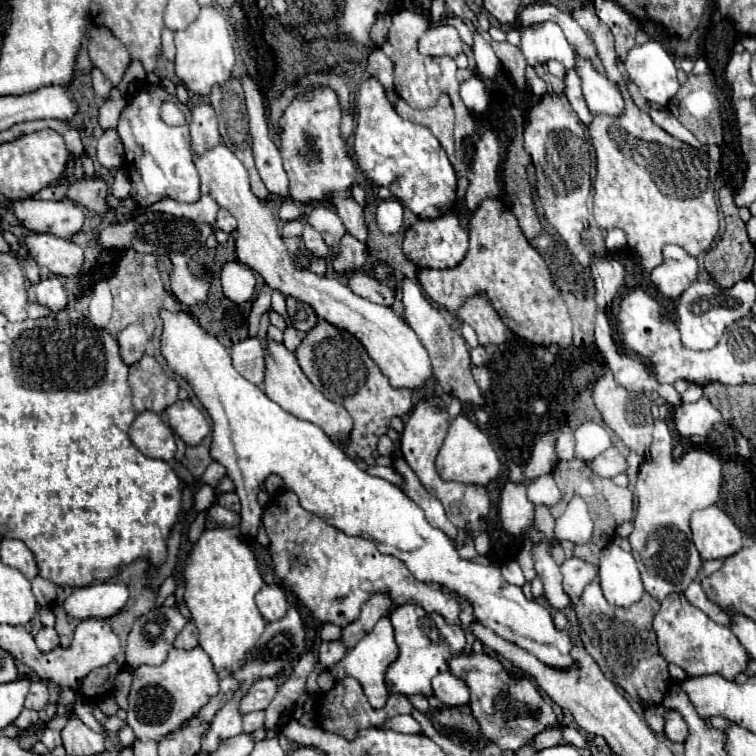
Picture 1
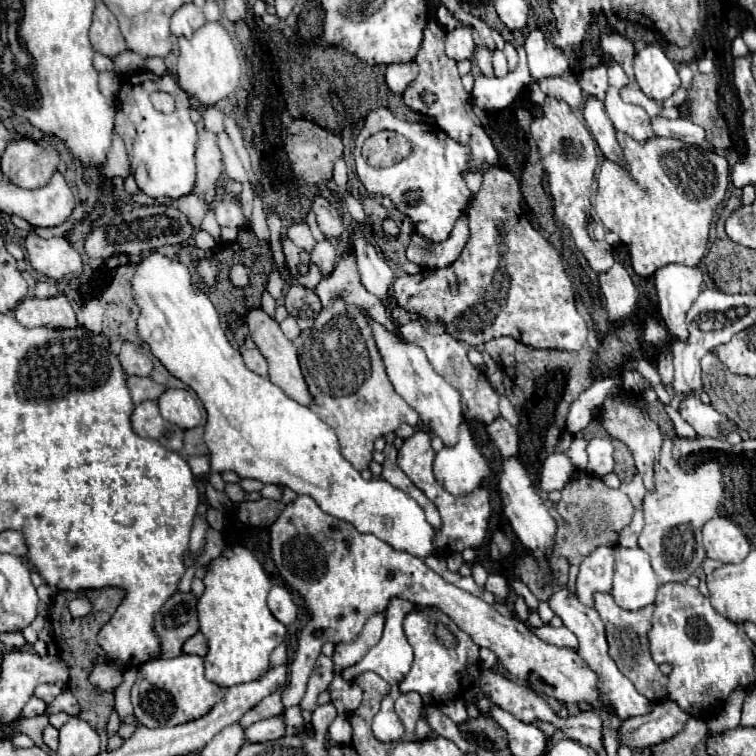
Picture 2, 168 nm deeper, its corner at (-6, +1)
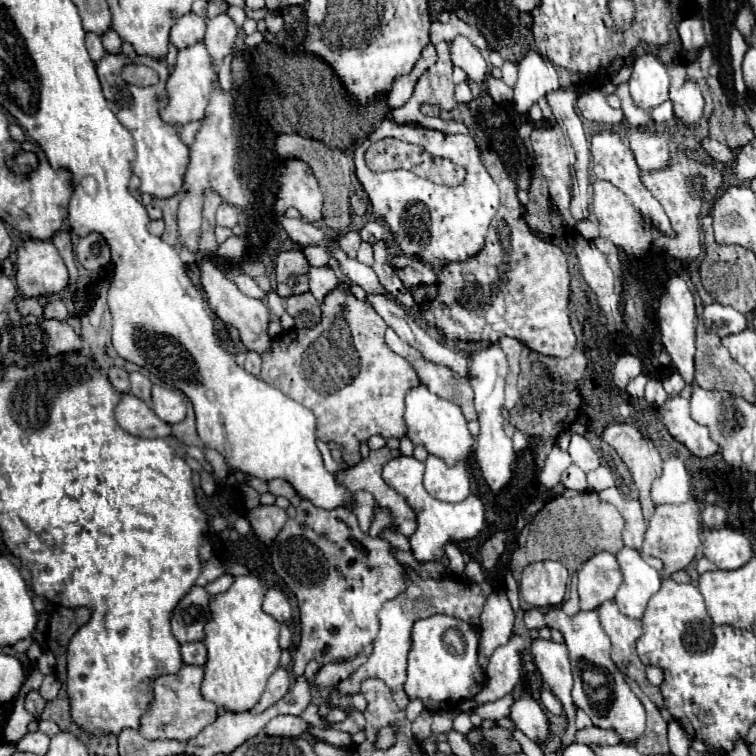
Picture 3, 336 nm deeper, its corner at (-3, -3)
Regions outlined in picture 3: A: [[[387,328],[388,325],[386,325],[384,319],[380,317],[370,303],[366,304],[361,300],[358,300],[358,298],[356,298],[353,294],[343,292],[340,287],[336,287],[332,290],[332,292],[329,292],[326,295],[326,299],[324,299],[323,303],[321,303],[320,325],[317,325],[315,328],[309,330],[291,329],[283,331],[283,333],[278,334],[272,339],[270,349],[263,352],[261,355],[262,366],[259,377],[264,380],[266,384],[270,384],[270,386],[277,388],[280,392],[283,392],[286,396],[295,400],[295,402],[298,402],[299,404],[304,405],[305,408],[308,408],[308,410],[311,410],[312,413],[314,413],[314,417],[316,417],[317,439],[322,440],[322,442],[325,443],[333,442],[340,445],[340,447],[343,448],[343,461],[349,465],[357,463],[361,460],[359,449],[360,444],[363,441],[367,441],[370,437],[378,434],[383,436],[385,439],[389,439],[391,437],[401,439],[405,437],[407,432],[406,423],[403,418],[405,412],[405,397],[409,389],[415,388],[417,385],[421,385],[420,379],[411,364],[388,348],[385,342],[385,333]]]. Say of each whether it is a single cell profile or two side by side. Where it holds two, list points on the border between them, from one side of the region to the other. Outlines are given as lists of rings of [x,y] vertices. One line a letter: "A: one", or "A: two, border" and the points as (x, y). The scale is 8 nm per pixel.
A: one

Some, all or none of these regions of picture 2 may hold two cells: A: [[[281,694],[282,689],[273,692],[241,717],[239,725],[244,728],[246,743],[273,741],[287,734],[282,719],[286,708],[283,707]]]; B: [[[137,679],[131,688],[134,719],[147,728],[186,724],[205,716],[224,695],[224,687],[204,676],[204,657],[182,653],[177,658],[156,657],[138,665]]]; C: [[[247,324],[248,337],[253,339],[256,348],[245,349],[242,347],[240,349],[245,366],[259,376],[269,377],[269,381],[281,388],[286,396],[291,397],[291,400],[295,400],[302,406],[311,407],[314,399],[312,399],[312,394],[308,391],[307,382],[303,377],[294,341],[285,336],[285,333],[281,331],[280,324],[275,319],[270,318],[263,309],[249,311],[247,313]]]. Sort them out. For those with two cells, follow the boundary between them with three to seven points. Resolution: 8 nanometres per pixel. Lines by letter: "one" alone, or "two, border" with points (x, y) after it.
A: two, border (281, 716), (276, 715), (259, 719), (244, 728)
B: one
C: two, border (256, 347), (267, 363), (268, 376)

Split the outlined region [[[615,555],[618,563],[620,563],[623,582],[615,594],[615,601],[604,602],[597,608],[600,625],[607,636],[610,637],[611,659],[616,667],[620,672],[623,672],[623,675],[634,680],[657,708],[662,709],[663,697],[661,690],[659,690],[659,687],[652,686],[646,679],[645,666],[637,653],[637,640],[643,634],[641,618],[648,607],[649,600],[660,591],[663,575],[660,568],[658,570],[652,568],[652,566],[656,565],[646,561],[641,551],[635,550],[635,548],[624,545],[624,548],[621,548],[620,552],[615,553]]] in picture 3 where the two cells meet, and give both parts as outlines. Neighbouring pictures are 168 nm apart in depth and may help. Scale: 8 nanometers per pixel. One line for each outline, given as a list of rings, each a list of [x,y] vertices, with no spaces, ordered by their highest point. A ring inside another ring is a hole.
[[[630,546],[615,553],[623,574],[623,582],[615,594],[615,604],[628,618],[641,619],[652,596],[660,591],[663,579],[660,568],[646,561],[641,551]]]
[[[610,600],[597,608],[600,625],[611,641],[611,659],[623,675],[630,677],[657,708],[663,708],[659,687],[646,679],[645,666],[637,653],[637,640],[643,634],[641,619],[628,618]]]

